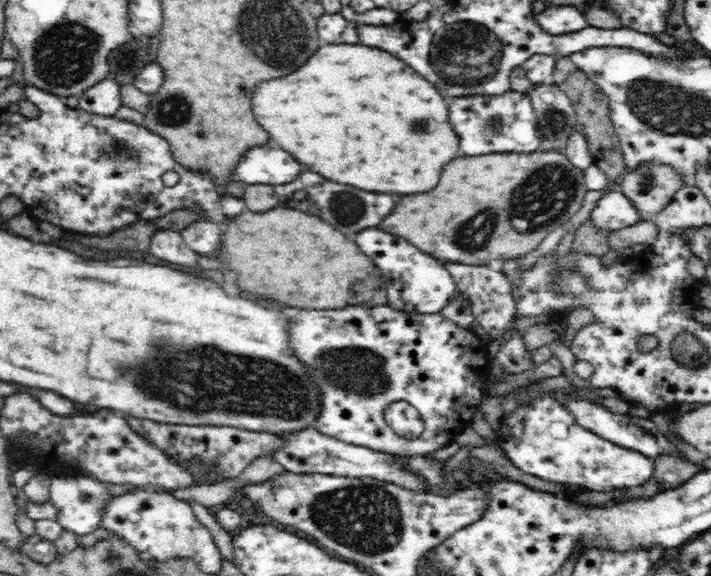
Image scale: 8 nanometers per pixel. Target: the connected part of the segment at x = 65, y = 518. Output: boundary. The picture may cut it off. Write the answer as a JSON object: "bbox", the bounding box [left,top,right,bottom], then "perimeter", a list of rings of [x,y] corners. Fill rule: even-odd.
{"bbox":[50,477,114,535],"perimeter":[[[52,477],[50,484],[50,500],[52,505],[58,509],[57,521],[63,529],[68,529],[76,535],[92,534],[102,528],[102,519],[106,506],[114,500],[114,495],[110,493],[108,484],[102,483],[93,477]]]}

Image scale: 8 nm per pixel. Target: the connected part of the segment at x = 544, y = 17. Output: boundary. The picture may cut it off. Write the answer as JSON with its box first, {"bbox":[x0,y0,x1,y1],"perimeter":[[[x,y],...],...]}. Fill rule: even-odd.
{"bbox":[537,6,590,37],"perimeter":[[[573,6],[546,7],[542,14],[537,14],[538,25],[555,37],[575,34],[590,27],[583,12]]]}

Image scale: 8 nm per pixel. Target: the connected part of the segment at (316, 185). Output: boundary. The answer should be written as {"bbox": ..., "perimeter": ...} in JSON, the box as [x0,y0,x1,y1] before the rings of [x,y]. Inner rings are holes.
{"bbox":[276,172,394,234],"perimeter":[[[302,172],[296,180],[290,184],[278,186],[276,196],[282,202],[288,202],[288,208],[304,210],[314,216],[320,216],[322,220],[330,222],[336,230],[344,234],[360,232],[362,228],[370,228],[382,222],[384,216],[390,214],[390,208],[394,208],[394,198],[392,194],[374,194],[374,192],[364,192],[354,186],[344,186],[336,182],[328,182],[316,172]]]}

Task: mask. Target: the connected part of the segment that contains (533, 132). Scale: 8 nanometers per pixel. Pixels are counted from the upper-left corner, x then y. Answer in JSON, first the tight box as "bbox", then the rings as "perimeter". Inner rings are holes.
{"bbox":[448,91,542,156],"perimeter":[[[508,91],[504,95],[454,97],[448,106],[448,118],[456,132],[460,152],[466,156],[482,156],[494,152],[536,152],[542,135],[536,128],[537,117],[527,92]]]}

